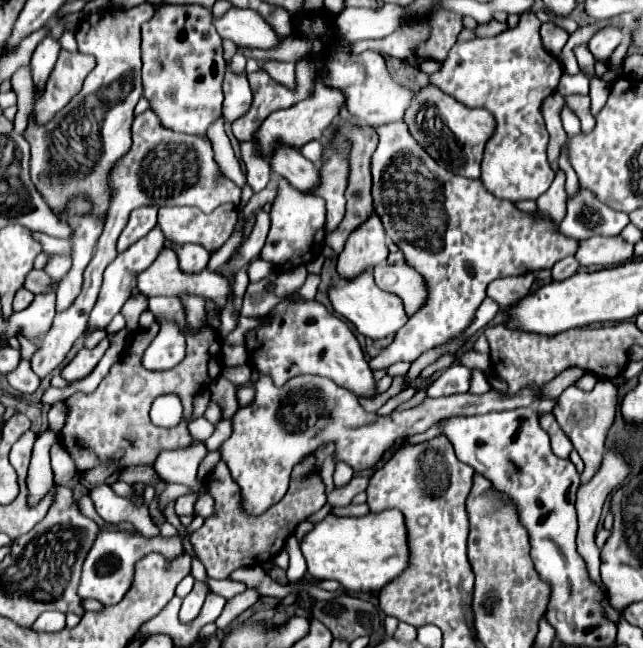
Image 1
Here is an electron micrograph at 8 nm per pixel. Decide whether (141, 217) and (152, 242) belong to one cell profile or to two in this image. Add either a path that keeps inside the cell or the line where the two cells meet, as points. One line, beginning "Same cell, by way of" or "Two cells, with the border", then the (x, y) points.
Two cells, with the border (119, 253), (125, 252), (134, 242), (146, 236), (148, 232), (153, 231), (155, 225), (157, 225)

